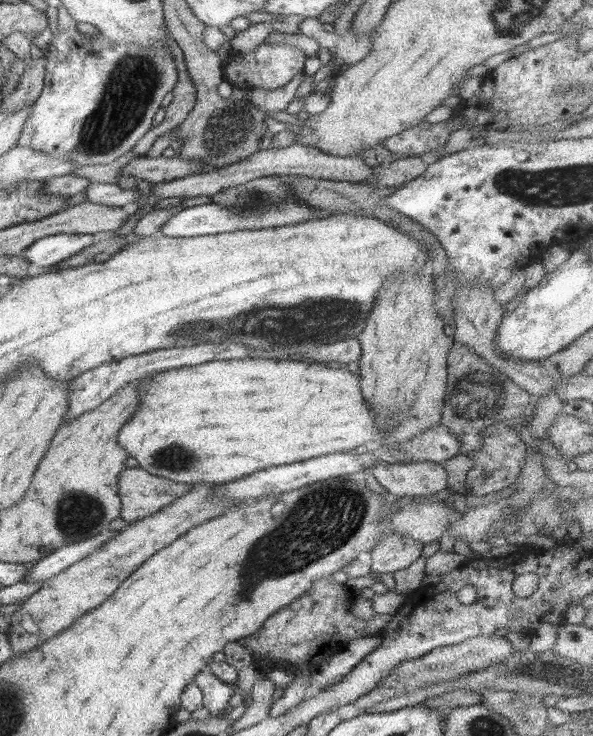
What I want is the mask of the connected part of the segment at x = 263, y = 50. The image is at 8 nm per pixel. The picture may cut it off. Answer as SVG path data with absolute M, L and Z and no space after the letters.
M279 44L261 45L248 54L232 54L224 63L225 80L238 88L276 90L288 84L304 68L306 56L301 50Z

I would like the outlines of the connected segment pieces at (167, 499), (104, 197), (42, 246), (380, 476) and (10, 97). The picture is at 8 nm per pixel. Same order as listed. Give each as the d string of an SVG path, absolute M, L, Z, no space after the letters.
M126 467L118 477L118 494L121 498L119 518L126 523L134 523L158 514L180 495L186 494L190 487L150 474L142 468Z
M90 181L85 188L85 200L94 204L102 204L104 206L122 207L128 202L136 202L139 198L137 188L122 189L117 183L97 183Z
M56 234L40 238L30 248L26 248L20 256L24 256L28 263L48 268L57 266L58 263L92 245L94 245L92 234Z
M378 462L374 463L371 469L376 480L397 498L403 496L424 498L449 488L444 465L435 462Z
M43 49L42 57L34 59L32 65L26 66L17 80L16 88L3 98L1 112L16 112L27 104L33 104L40 96L45 83L46 49Z

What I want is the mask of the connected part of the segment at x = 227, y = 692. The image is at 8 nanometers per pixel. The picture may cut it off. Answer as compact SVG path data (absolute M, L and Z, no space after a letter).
M204 667L194 678L193 682L203 694L203 705L210 710L212 716L218 716L230 709L230 697L236 692L234 685L220 680Z

